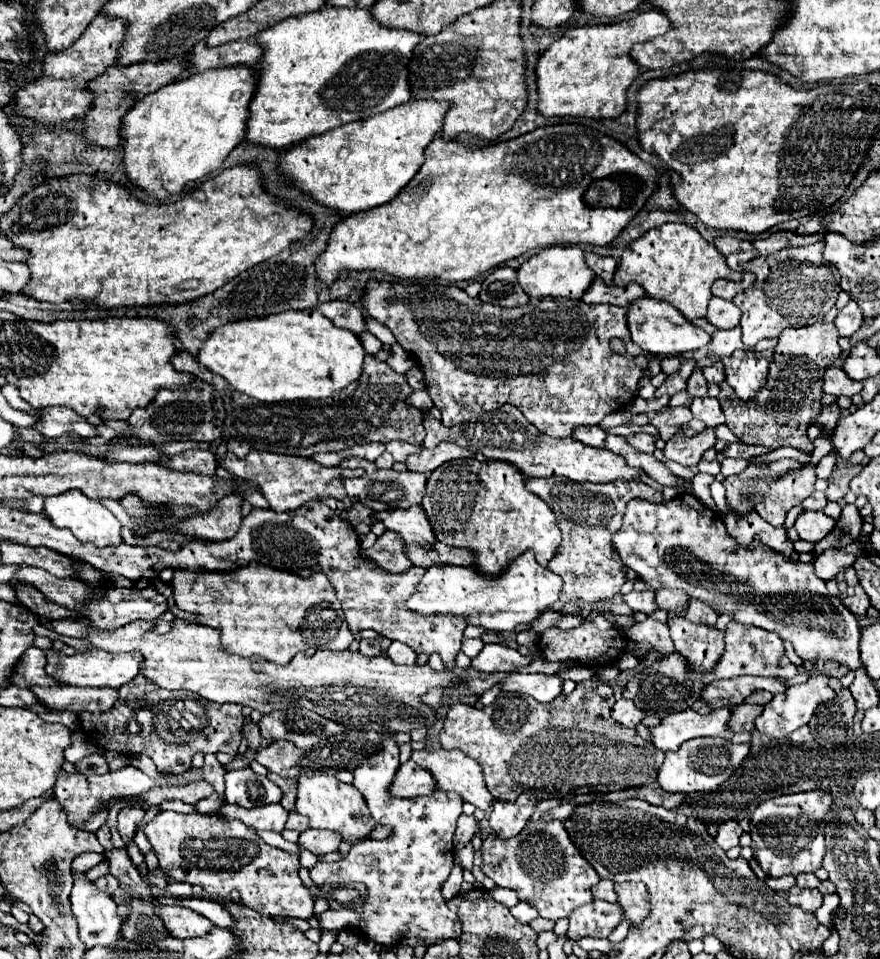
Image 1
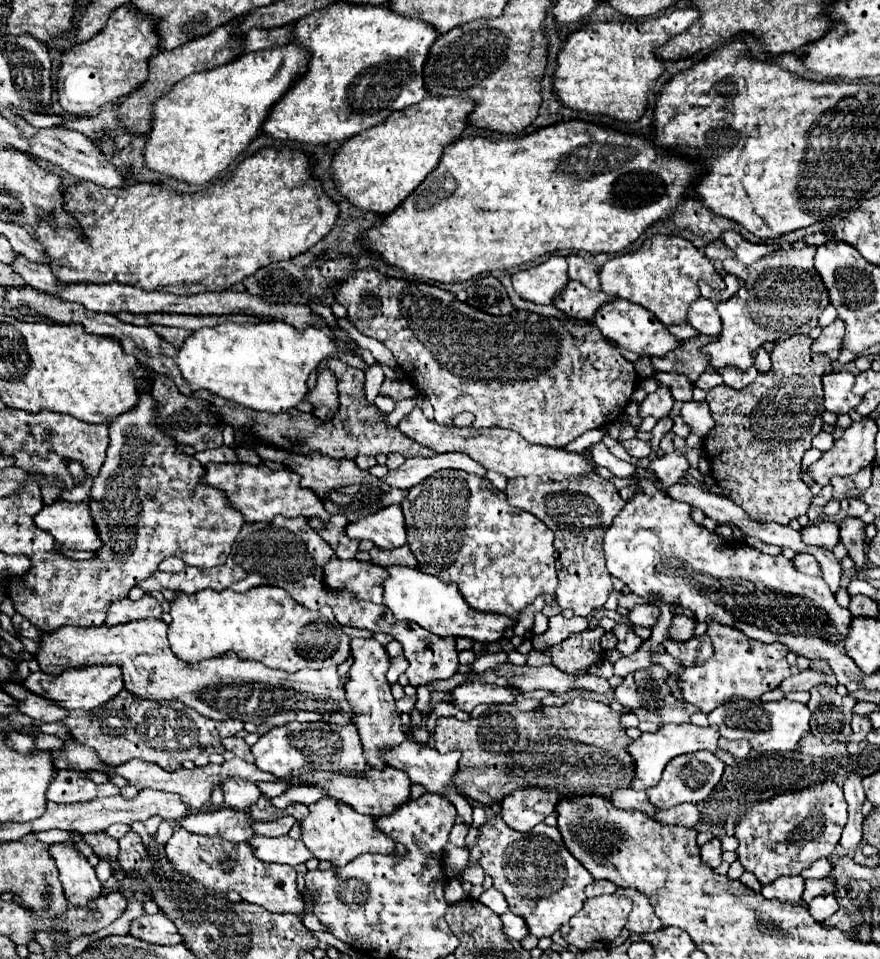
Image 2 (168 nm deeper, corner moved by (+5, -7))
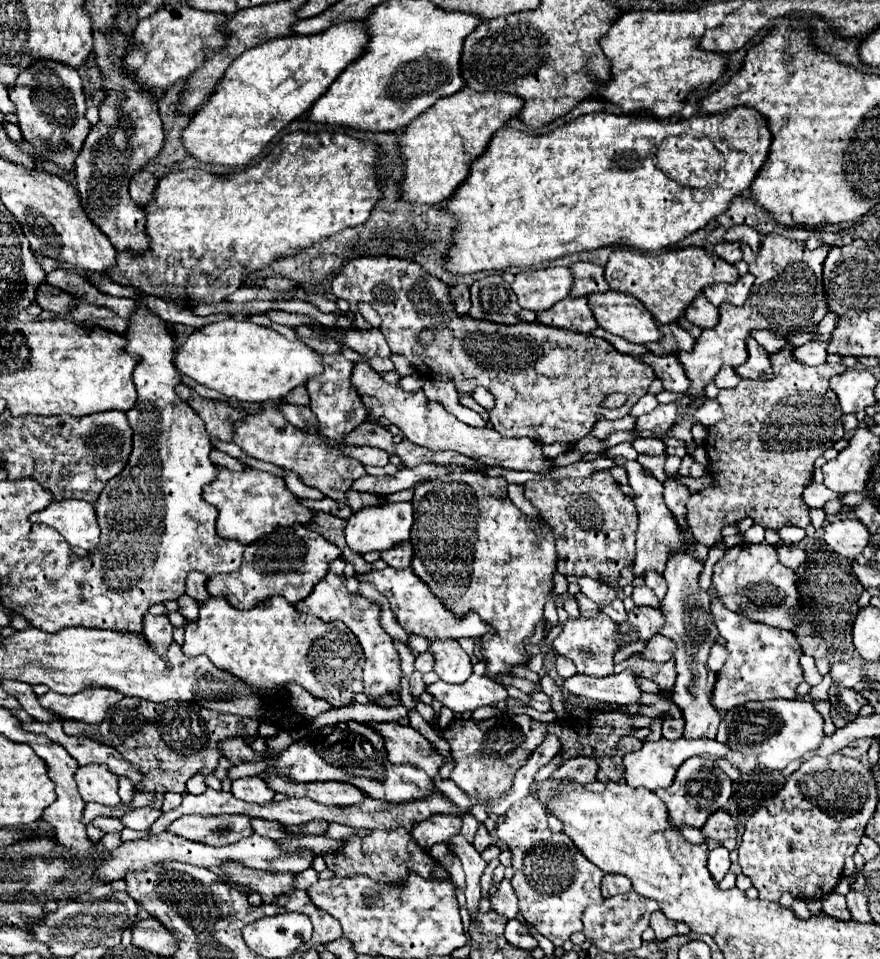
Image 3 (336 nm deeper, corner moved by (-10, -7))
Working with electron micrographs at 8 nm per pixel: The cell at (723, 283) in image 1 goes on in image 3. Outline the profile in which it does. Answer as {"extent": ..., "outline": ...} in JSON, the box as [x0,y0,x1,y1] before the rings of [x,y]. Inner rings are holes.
{"extent":[726,274,754,304],"outline":[[[752,274],[742,276],[736,284],[728,284],[728,286],[726,286],[728,302],[732,302],[732,304],[744,304],[744,300],[750,296],[752,284],[754,284],[754,276],[752,276]]]}

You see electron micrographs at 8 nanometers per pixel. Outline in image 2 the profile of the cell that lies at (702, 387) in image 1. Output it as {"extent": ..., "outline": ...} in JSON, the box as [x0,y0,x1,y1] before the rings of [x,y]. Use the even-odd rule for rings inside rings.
{"extent":[655,372,693,402],"outline":[[[655,372],[655,378],[659,380],[661,386],[667,386],[671,390],[673,400],[679,402],[687,402],[691,400],[691,392],[693,392],[693,384],[689,382],[689,378],[685,374],[673,374],[673,372]]]}

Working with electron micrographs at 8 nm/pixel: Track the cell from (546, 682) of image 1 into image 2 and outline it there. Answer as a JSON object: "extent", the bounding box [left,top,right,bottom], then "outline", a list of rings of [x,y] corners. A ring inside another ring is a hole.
{"extent":[449,680,521,714],"outline":[[[465,680],[461,686],[451,690],[449,702],[455,704],[461,712],[471,714],[471,710],[479,704],[505,704],[513,702],[521,692],[515,688],[501,688],[497,684],[485,684],[479,680]]]}

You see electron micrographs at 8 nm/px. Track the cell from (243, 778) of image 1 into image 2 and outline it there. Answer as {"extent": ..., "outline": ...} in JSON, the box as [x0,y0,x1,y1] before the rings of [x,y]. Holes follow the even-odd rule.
{"extent":[223,778,261,812],"outline":[[[227,778],[223,782],[223,804],[233,808],[233,810],[241,810],[241,812],[249,812],[251,806],[257,802],[257,798],[261,796],[261,790],[245,780],[239,778]]]}

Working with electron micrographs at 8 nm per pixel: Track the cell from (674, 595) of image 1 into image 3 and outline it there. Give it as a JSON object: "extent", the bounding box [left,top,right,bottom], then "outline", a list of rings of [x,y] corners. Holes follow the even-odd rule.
{"extent":[618,606,664,646],"outline":[[[636,606],[632,612],[628,612],[628,620],[618,626],[620,642],[618,646],[634,640],[648,640],[654,634],[658,634],[660,624],[664,624],[664,614],[658,608],[648,606]]]}

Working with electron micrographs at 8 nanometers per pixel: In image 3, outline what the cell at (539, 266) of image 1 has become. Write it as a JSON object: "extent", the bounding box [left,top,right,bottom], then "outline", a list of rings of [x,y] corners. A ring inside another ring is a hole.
{"extent":[512,266,572,310],"outline":[[[568,266],[536,268],[518,272],[512,290],[518,296],[518,304],[528,310],[548,310],[558,300],[566,298],[572,288],[572,270]]]}

